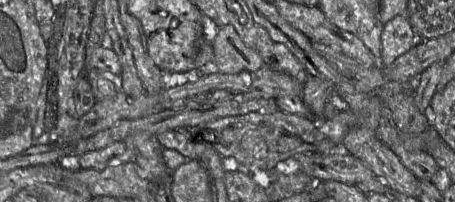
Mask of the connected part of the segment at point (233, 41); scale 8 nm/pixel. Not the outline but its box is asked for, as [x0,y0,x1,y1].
[211,25,263,73]

